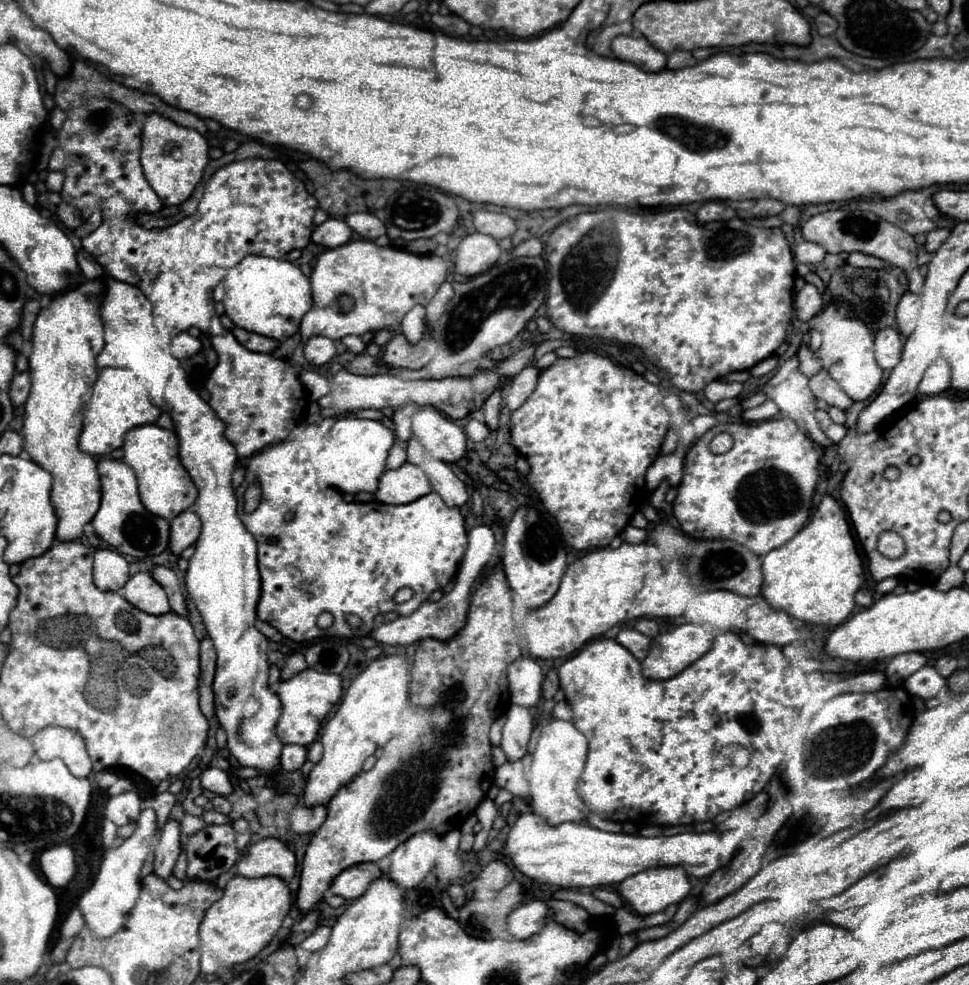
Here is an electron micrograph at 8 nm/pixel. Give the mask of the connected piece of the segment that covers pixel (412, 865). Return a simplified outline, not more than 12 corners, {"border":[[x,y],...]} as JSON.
{"border":[[421,831],[391,855],[387,875],[417,887],[437,861],[443,841]]}

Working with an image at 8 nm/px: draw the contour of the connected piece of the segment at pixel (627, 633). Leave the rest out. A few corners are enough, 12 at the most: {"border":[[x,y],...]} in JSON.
{"border":[[621,629],[615,641],[637,659],[647,655],[647,635],[631,629]]}

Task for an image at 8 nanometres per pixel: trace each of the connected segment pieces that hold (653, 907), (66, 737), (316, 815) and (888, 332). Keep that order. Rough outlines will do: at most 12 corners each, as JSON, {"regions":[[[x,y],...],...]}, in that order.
{"regions":[[[655,867],[619,883],[619,895],[653,915],[687,897],[681,867]],[[45,727],[31,739],[43,761],[61,759],[75,777],[91,773],[83,737]],[[297,803],[291,811],[291,829],[313,833],[327,817],[325,805]],[[887,327],[875,335],[875,359],[893,369],[901,359],[903,339]]]}

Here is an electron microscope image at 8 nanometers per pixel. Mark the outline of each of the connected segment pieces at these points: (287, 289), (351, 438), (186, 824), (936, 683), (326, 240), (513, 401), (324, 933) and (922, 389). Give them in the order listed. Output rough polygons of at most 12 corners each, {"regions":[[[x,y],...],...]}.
{"regions":[[[247,255],[223,305],[241,329],[293,337],[313,307],[297,265]],[[343,417],[323,437],[317,475],[343,493],[375,493],[395,435]],[[185,813],[181,819],[183,831],[199,831],[205,823],[199,817]],[[929,665],[907,677],[903,687],[933,699],[947,681]],[[329,217],[313,229],[311,241],[325,248],[345,245],[351,229]],[[529,365],[507,385],[505,407],[519,409],[533,393],[539,369]],[[317,929],[301,943],[307,951],[319,951],[327,943],[331,929]],[[945,359],[927,367],[917,391],[939,395],[949,387],[951,367]]]}

